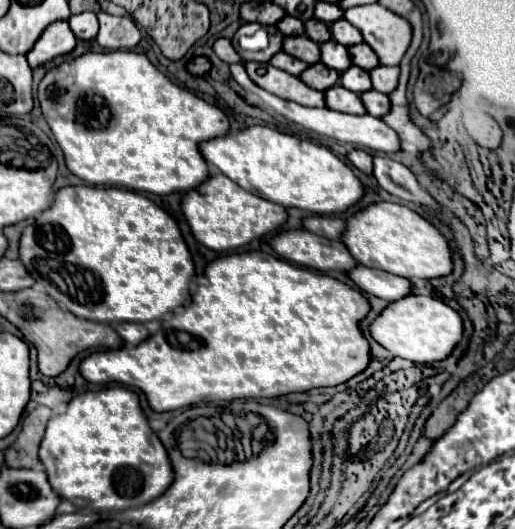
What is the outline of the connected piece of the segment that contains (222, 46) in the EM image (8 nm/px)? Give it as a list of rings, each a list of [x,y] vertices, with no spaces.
[[[217,39],[217,41],[213,43],[213,51],[215,51],[215,55],[217,55],[221,61],[225,61],[225,63],[243,63],[241,57],[235,53],[235,49],[233,49],[233,45],[231,45],[229,39]]]

